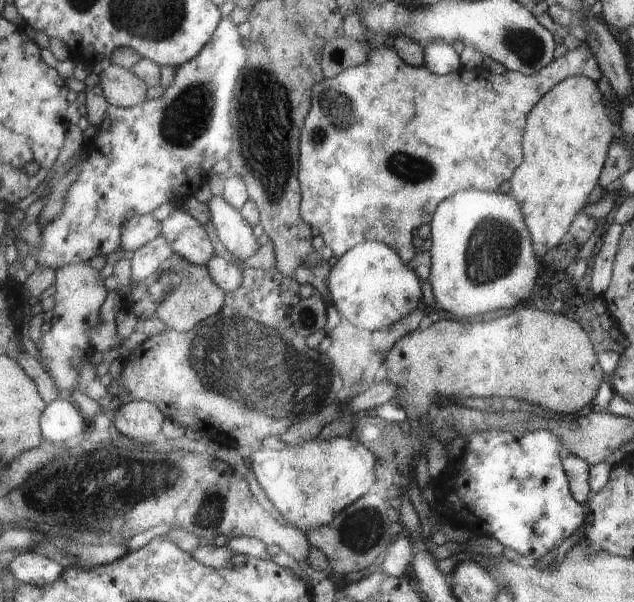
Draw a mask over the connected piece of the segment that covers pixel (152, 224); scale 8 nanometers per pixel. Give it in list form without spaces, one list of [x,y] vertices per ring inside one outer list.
[[[152,214],[134,215],[125,222],[123,249],[136,252],[162,234],[163,222],[158,222]]]

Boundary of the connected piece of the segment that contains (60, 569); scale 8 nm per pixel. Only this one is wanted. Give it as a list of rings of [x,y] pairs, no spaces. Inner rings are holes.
[[[35,551],[18,552],[15,554],[11,570],[20,584],[51,585],[62,578],[66,568]]]

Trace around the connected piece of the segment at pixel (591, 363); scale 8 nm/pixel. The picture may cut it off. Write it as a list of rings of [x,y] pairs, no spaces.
[[[520,308],[506,316],[486,322],[456,322],[456,320],[440,319],[427,327],[401,338],[386,353],[384,361],[386,380],[396,388],[394,405],[404,408],[408,419],[418,419],[422,414],[428,414],[431,408],[440,407],[450,396],[504,396],[508,392],[512,398],[526,400],[530,404],[538,404],[546,410],[552,410],[555,415],[578,414],[588,402],[592,402],[600,382],[602,368],[592,350],[592,343],[586,336],[586,331],[580,328],[578,322],[566,317],[565,314],[548,314],[534,308]]]

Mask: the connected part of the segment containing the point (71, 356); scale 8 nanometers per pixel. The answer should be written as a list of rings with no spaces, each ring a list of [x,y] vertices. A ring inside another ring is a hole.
[[[91,261],[80,262],[80,264],[71,264],[57,270],[56,284],[56,306],[54,314],[50,314],[52,318],[52,328],[49,334],[45,334],[38,341],[41,347],[41,360],[53,374],[60,390],[78,390],[80,382],[80,371],[75,362],[80,360],[91,359],[97,351],[93,346],[92,333],[100,324],[100,310],[108,300],[108,288],[106,288],[106,279],[102,278],[102,271],[92,266]]]

